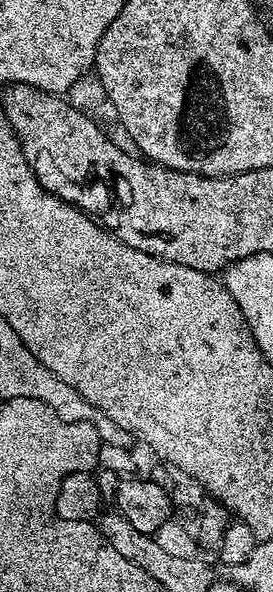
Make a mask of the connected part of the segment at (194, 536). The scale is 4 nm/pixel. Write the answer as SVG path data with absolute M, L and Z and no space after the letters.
M109 412L105 413L105 416L107 422L113 422L115 427L125 431L126 435L120 437L116 445L112 446L101 441L97 458L108 462L108 467L112 471L122 471L118 473L131 473L136 477L158 480L165 495L166 524L169 525L169 532L173 534L172 545L176 549L177 556L219 560L219 543L226 545L228 519L239 519L240 513L223 499L221 494L214 491L214 488L206 483L206 479L199 479L197 472L187 471L181 464L174 463L165 455L161 455L149 440L142 439L137 432L128 431L129 428L118 423Z

